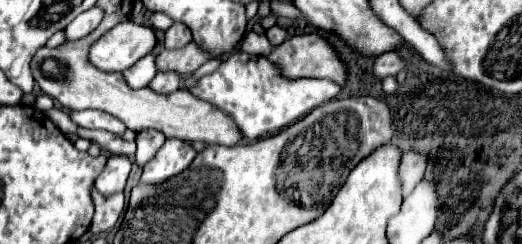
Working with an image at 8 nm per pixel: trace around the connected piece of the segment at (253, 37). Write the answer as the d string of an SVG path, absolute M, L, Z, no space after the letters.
M246 32L244 38L238 44L240 52L248 52L248 54L262 54L268 56L272 52L272 44L268 42L268 38L264 34L256 34L256 32Z

